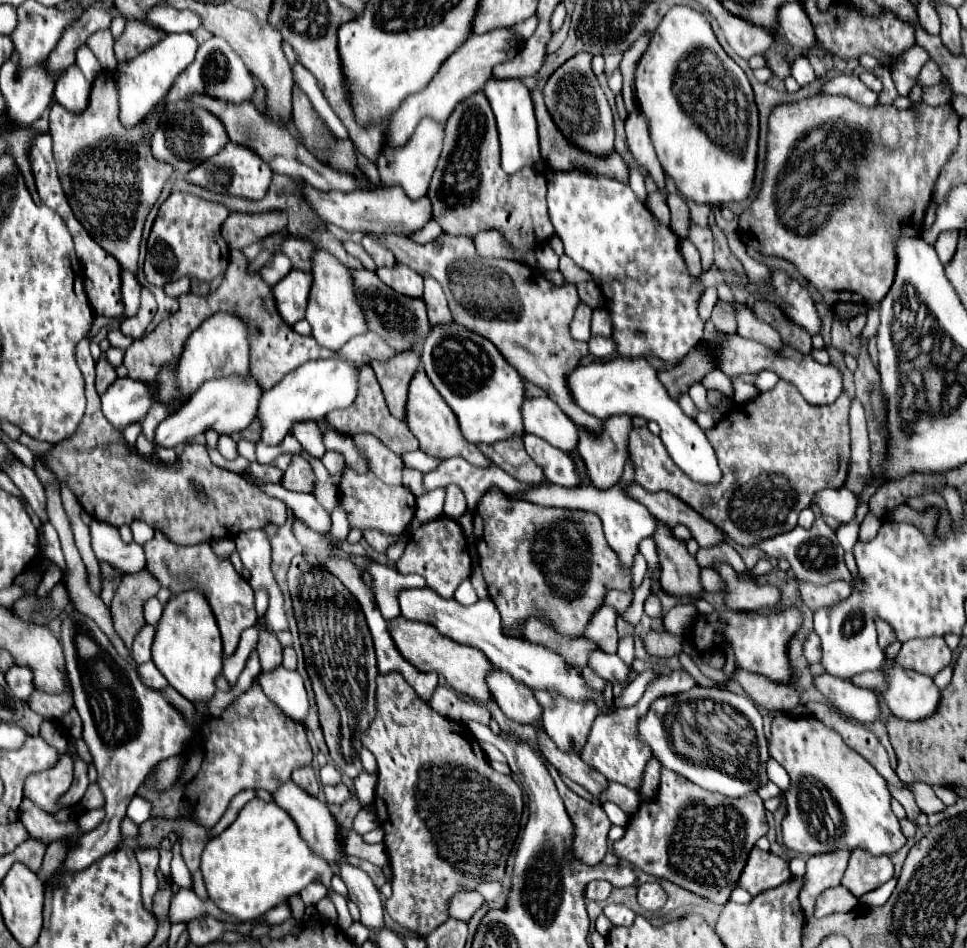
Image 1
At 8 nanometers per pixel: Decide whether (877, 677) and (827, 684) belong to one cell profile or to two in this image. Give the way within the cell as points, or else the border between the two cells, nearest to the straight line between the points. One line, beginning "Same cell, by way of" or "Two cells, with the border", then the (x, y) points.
Two cells, with the border (851, 680), (857, 687), (864, 687), (865, 689), (874, 690), (874, 692), (876, 692), (877, 695), (879, 695)

